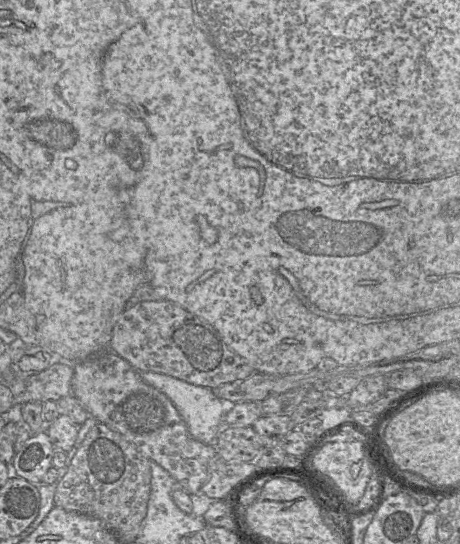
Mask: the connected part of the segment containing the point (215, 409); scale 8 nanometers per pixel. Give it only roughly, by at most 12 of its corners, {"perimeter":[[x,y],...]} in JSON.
{"perimeter":[[140,373],[194,439],[215,447],[228,405],[212,389]]}

